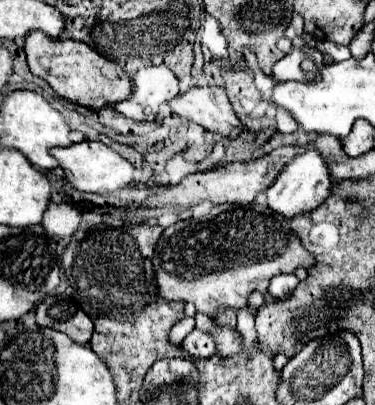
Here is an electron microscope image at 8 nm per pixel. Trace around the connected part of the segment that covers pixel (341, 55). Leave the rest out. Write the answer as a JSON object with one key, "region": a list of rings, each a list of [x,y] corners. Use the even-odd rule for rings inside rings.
{"region":[[[317,42],[317,50],[319,52],[327,52],[335,62],[343,62],[347,58],[351,58],[351,52],[347,46],[339,46],[333,42]]]}

